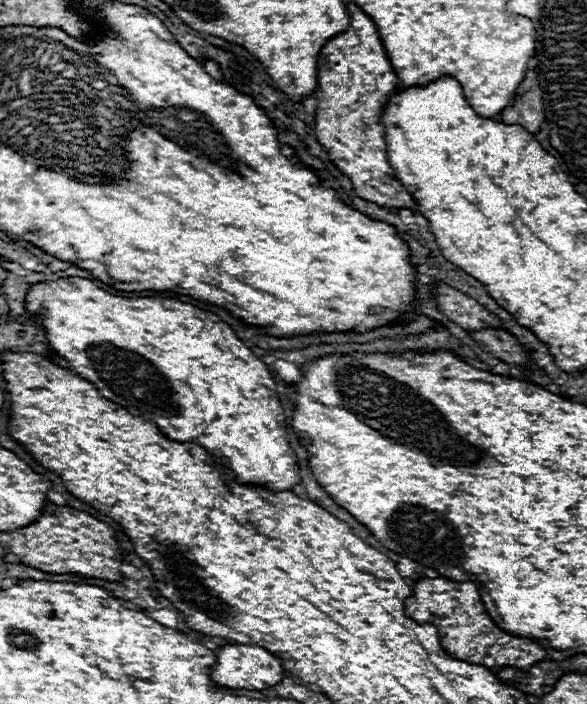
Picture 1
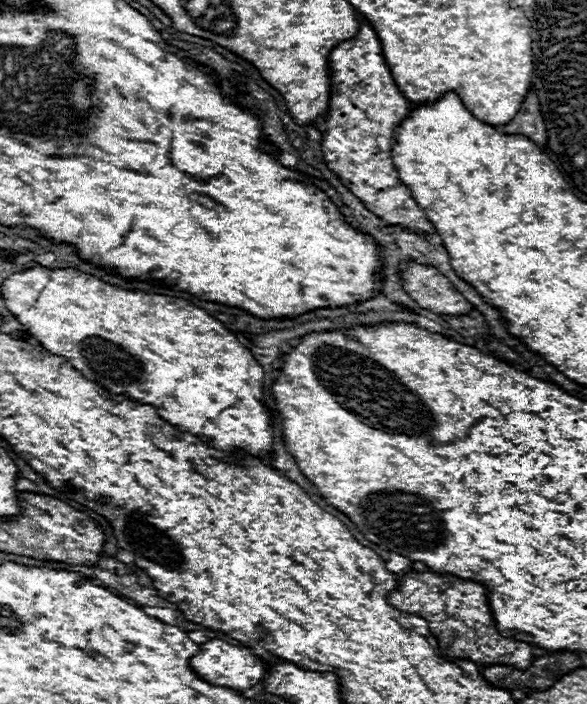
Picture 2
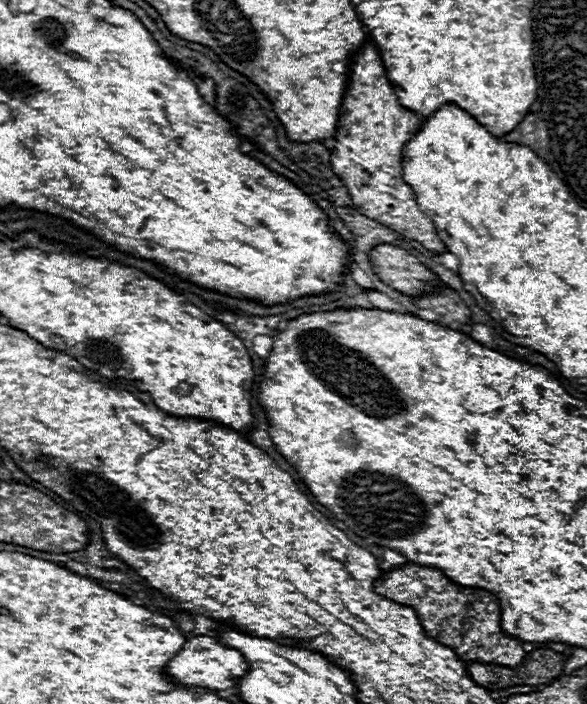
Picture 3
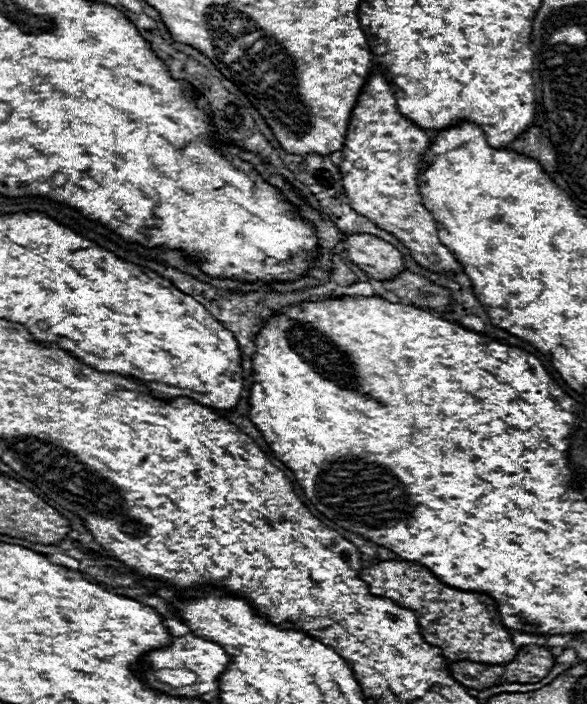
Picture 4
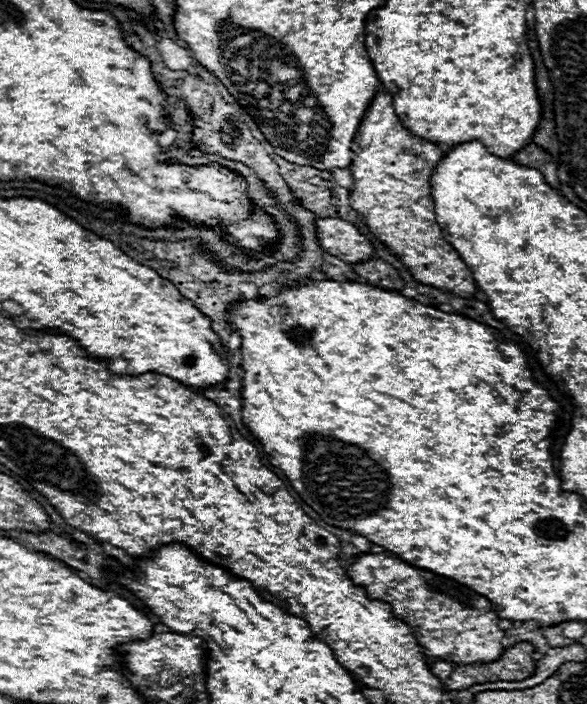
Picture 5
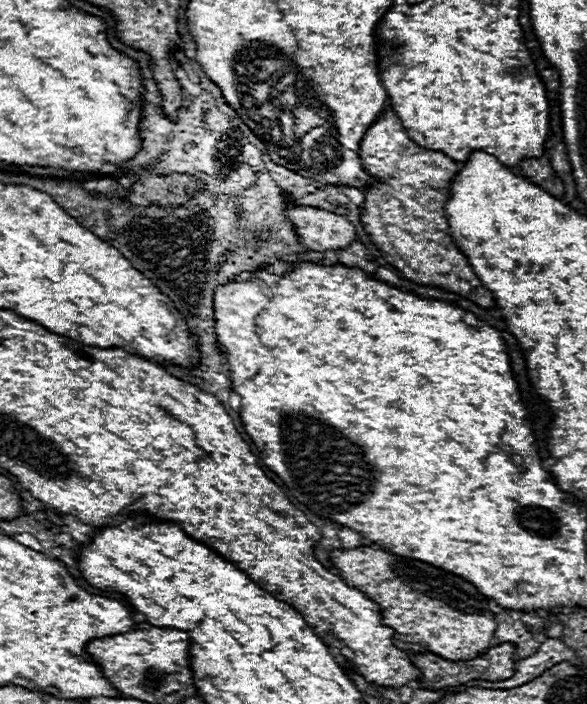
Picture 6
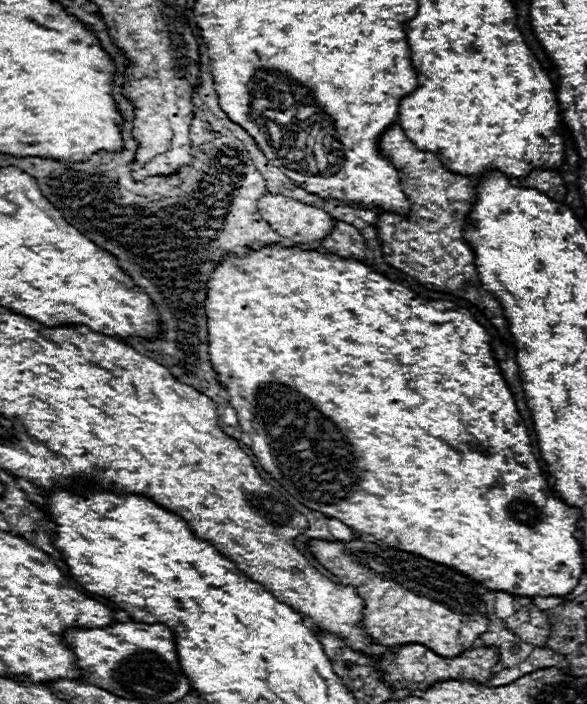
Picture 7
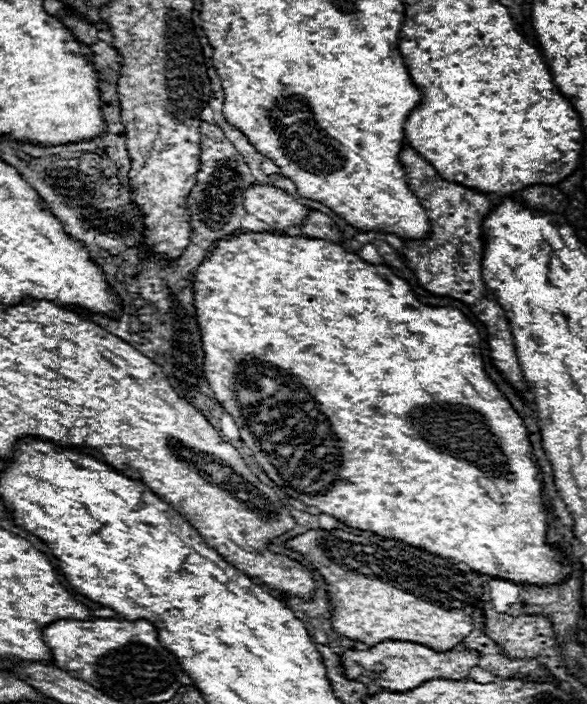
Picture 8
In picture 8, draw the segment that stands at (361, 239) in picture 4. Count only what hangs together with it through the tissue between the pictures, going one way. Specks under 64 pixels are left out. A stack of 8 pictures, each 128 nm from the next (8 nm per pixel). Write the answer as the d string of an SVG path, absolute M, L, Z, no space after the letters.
M252 186L244 196L246 212L258 220L274 226L276 230L298 228L306 220L310 208L296 202L284 190L274 186Z

